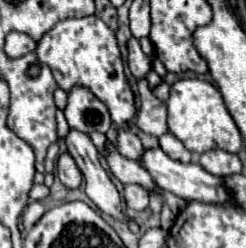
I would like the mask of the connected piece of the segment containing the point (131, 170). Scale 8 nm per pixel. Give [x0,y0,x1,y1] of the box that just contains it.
[106,139,156,195]

